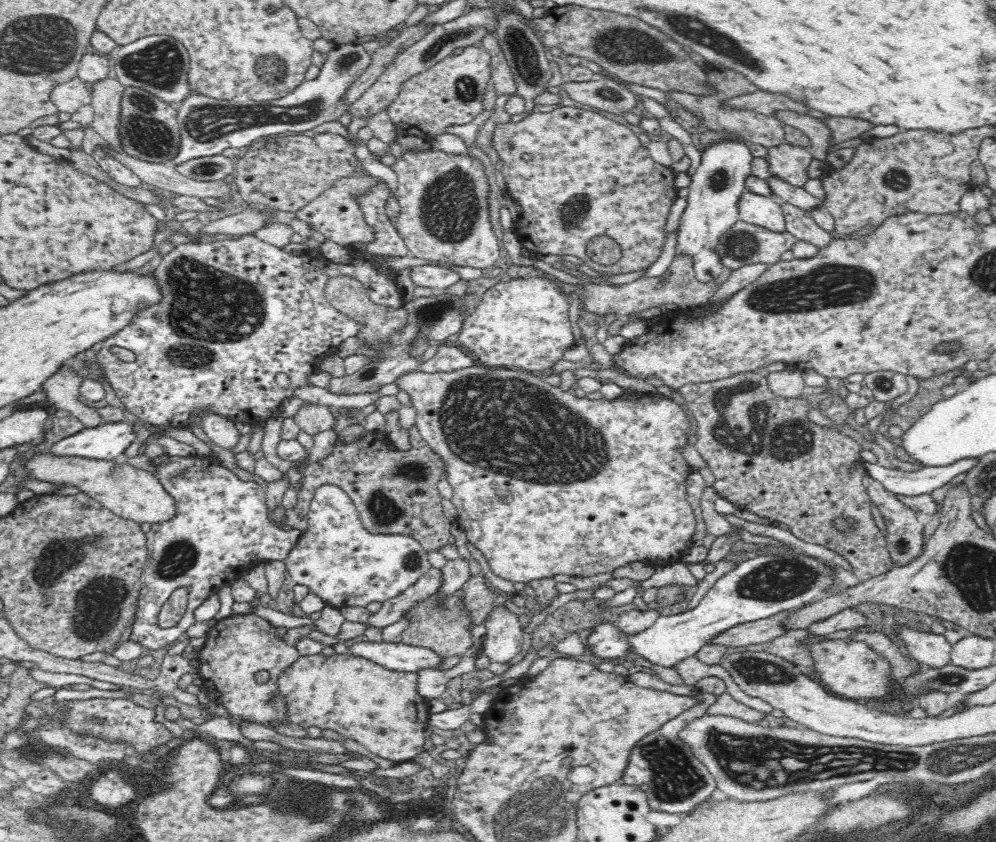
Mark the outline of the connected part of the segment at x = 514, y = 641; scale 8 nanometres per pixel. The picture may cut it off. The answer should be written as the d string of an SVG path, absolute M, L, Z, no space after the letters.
M504 604L490 608L484 620L486 635L482 652L494 662L510 662L522 650L524 633L518 615Z

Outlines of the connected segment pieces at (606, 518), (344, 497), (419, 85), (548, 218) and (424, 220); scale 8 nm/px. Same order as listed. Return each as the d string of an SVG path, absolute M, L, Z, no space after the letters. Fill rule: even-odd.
M476 364L468 368L460 368L460 370L454 370L454 372L435 372L427 373L420 370L403 374L400 378L397 378L397 383L400 389L405 390L411 398L410 406L416 409L415 428L422 435L422 438L428 443L428 446L442 459L444 463L445 478L449 482L449 486L452 487L453 494L451 497L452 504L454 504L457 511L456 522L461 530L466 533L467 542L475 546L483 556L486 558L490 571L496 576L503 578L503 580L510 580L510 582L523 582L529 583L531 580L540 580L540 578L551 578L556 574L566 574L566 576L596 576L596 574L602 574L602 572L610 572L610 570L616 570L620 566L626 566L633 562L641 562L645 564L657 564L668 563L672 561L679 561L688 549L688 542L692 538L692 534L695 532L696 516L694 510L688 503L686 494L686 478L688 474L692 472L690 465L682 457L678 448L686 446L688 442L688 434L690 434L690 422L688 422L688 416L684 414L684 409L678 403L675 403L670 397L655 396L650 394L643 394L641 399L637 400L625 400L620 398L615 399L598 399L590 400L586 397L576 397L571 390L564 391L558 386L550 385L548 382L542 380L537 373L530 373L529 371L522 371L521 369L510 368L492 368L491 366L484 366Z
M322 485L316 489L309 506L307 521L308 526L306 526L306 530L300 534L300 538L296 540L296 544L292 546L292 550L288 552L288 556L283 560L286 572L288 572L292 580L294 580L295 584L307 586L311 592L322 598L325 603L337 609L340 609L342 606L360 606L361 608L364 608L367 604L370 604L370 602L387 601L389 598L394 598L395 596L402 594L409 586L412 586L418 578L424 576L424 574L431 569L427 552L415 538L403 534L372 534L371 532L368 532L364 528L362 521L359 520L359 512L352 502L352 499L338 486Z
M464 47L461 54L447 56L404 80L398 96L386 108L389 117L395 128L414 131L427 139L445 133L446 126L468 124L482 112L482 98L491 72L491 56L484 47Z
M556 106L551 112L537 110L519 122L499 124L493 132L492 144L504 161L502 175L508 194L524 208L514 233L532 255L578 256L586 266L612 275L642 270L656 262L664 246L670 208L678 197L675 171L657 164L628 126L594 110ZM602 234L614 238L621 246L622 256L616 264L598 264L586 253L588 240Z
M432 147L428 150L403 149L402 156L388 168L397 175L394 197L400 205L398 217L389 217L389 220L406 242L410 255L481 269L500 263L500 244L494 235L489 214L490 184L481 160L472 155L453 155Z

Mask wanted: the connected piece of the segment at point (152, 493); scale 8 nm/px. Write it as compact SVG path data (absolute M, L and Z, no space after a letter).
M52 453L33 456L24 461L23 471L33 478L54 482L54 484L71 484L78 486L82 492L97 500L102 506L119 517L144 524L158 524L174 518L177 513L176 500L160 484L156 475L146 470L135 468L122 459L94 460L82 457L66 457Z

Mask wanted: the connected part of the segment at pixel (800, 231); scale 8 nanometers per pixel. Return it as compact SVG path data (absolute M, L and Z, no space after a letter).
M782 203L780 206L785 217L785 229L797 240L810 241L814 246L824 248L835 237L834 234L820 228L808 211L788 203Z

